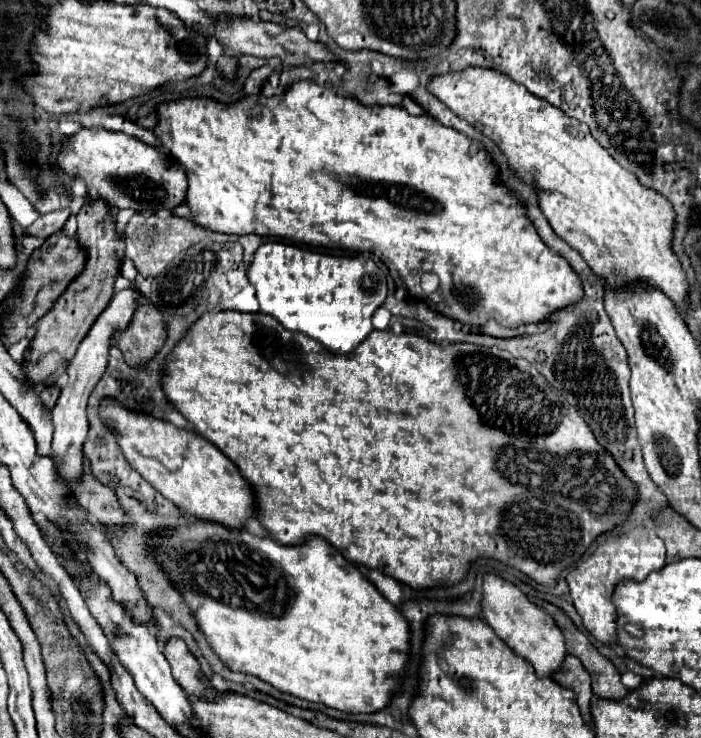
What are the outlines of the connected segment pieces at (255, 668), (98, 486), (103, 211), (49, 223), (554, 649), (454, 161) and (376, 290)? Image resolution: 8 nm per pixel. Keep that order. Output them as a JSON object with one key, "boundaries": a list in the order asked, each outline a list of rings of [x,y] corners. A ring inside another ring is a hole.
{"boundaries":[[[[189,518],[187,524],[173,526],[173,528],[161,528],[161,530],[151,532],[147,550],[149,550],[149,556],[161,564],[161,570],[173,582],[173,586],[179,590],[179,594],[187,602],[193,618],[197,620],[199,630],[207,638],[211,650],[221,658],[221,662],[229,670],[253,674],[253,676],[269,682],[271,686],[275,686],[281,692],[293,694],[297,698],[305,698],[309,702],[321,702],[325,706],[331,706],[331,708],[337,708],[343,712],[377,712],[389,704],[389,698],[395,692],[397,682],[401,678],[401,670],[405,672],[405,664],[409,660],[409,624],[399,614],[399,610],[391,602],[387,602],[377,592],[377,588],[359,572],[359,568],[349,564],[341,556],[341,552],[337,552],[337,548],[333,548],[321,536],[309,536],[305,542],[301,542],[297,546],[283,546],[271,538],[253,536],[245,528],[239,528],[233,532],[219,522]]],[[[85,460],[85,476],[83,482],[79,486],[75,486],[79,504],[83,508],[89,510],[89,514],[93,518],[97,518],[101,524],[107,526],[115,526],[115,524],[123,524],[125,516],[123,510],[117,502],[117,496],[111,488],[103,486],[101,482],[93,480],[91,472],[89,472],[89,462]]],[[[93,198],[91,204],[77,214],[77,222],[79,222],[77,240],[85,248],[87,262],[81,274],[67,286],[63,296],[53,304],[53,308],[39,320],[35,328],[35,334],[29,344],[31,358],[23,360],[21,364],[25,374],[25,388],[57,386],[57,380],[61,374],[67,372],[67,366],[75,356],[79,342],[87,336],[93,322],[99,318],[99,314],[107,308],[107,304],[113,298],[113,284],[119,276],[125,244],[111,220],[111,208],[103,200]]],[[[59,210],[59,212],[53,212],[53,214],[45,214],[45,216],[41,216],[41,218],[37,220],[37,224],[33,224],[33,226],[27,228],[27,234],[39,236],[39,238],[47,238],[47,236],[51,236],[53,232],[61,230],[61,226],[65,224],[67,216],[69,216],[67,210]]],[[[485,574],[483,576],[483,600],[481,600],[481,614],[487,620],[487,624],[497,632],[517,656],[529,660],[533,668],[537,668],[537,676],[551,676],[553,670],[557,670],[563,662],[565,640],[561,630],[557,628],[555,620],[535,604],[527,600],[527,596],[509,580],[503,580],[497,574]]],[[[301,80],[293,82],[291,88],[287,88],[281,95],[266,98],[259,96],[245,96],[239,102],[233,104],[221,104],[215,98],[181,98],[173,102],[163,102],[157,108],[157,124],[151,128],[155,138],[161,142],[161,152],[165,156],[171,156],[185,172],[187,172],[187,194],[185,204],[191,208],[193,216],[191,220],[199,226],[221,232],[221,234],[259,234],[259,236],[283,236],[291,238],[295,242],[305,242],[311,246],[327,246],[327,248],[343,248],[343,250],[367,250],[373,252],[383,264],[387,264],[393,280],[397,286],[403,286],[413,298],[425,300],[425,292],[419,288],[419,278],[423,272],[435,272],[441,280],[439,290],[435,296],[431,294],[429,300],[431,306],[439,308],[441,314],[471,322],[473,326],[481,326],[487,320],[495,318],[503,324],[535,324],[543,322],[549,314],[575,304],[583,292],[581,292],[581,280],[571,270],[565,258],[561,258],[557,252],[553,252],[535,232],[533,224],[529,222],[525,208],[521,202],[507,192],[503,186],[495,184],[497,170],[491,164],[489,154],[481,144],[475,140],[465,138],[461,132],[443,126],[439,120],[433,120],[431,116],[413,116],[401,106],[363,106],[359,100],[349,96],[339,96],[335,88],[331,86],[319,86],[313,80]]],[[[267,242],[259,246],[253,264],[247,270],[247,276],[257,290],[259,308],[263,314],[277,318],[289,330],[307,334],[309,338],[317,340],[323,348],[335,354],[353,352],[353,348],[373,330],[371,316],[385,302],[387,296],[385,274],[381,270],[381,288],[379,288],[379,266],[371,258],[319,254],[283,242]]]]}

